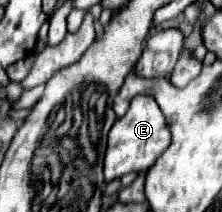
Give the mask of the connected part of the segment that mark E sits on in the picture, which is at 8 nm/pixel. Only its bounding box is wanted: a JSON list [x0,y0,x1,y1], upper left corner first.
[104,95,170,183]

